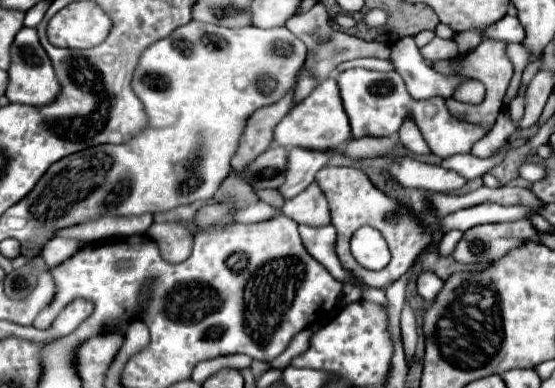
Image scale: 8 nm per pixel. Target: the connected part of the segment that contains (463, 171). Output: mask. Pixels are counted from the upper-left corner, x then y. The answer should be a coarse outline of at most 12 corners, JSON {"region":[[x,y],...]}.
{"region":[[506,150],[486,160],[458,154],[442,166],[472,180],[490,172],[506,156]]}

